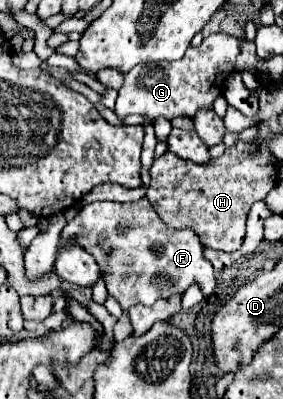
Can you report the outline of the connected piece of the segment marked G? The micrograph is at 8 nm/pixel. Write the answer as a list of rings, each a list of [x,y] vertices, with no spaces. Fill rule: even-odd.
[[[215,33],[203,39],[199,47],[189,47],[187,53],[177,61],[141,63],[125,73],[125,83],[119,89],[115,103],[117,117],[125,115],[147,115],[157,119],[159,115],[173,119],[175,115],[193,117],[197,109],[211,107],[213,99],[223,93],[223,83],[233,73],[233,61],[239,53],[239,39],[223,33]]]

